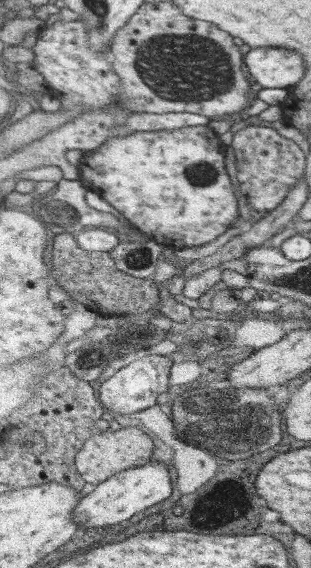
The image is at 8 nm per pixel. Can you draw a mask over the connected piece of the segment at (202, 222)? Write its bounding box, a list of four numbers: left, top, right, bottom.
[80,125,239,246]

